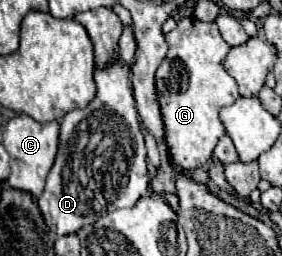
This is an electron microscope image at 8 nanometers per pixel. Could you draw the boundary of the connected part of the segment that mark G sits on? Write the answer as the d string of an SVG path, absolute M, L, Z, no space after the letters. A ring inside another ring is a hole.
M195 18L179 20L177 28L165 34L165 40L169 52L155 74L165 130L163 142L167 142L167 152L171 154L171 166L177 170L195 170L211 160L213 148L225 136L219 110L231 106L231 102L239 98L235 80L223 70L223 60L231 48L221 38L215 22L201 22Z

